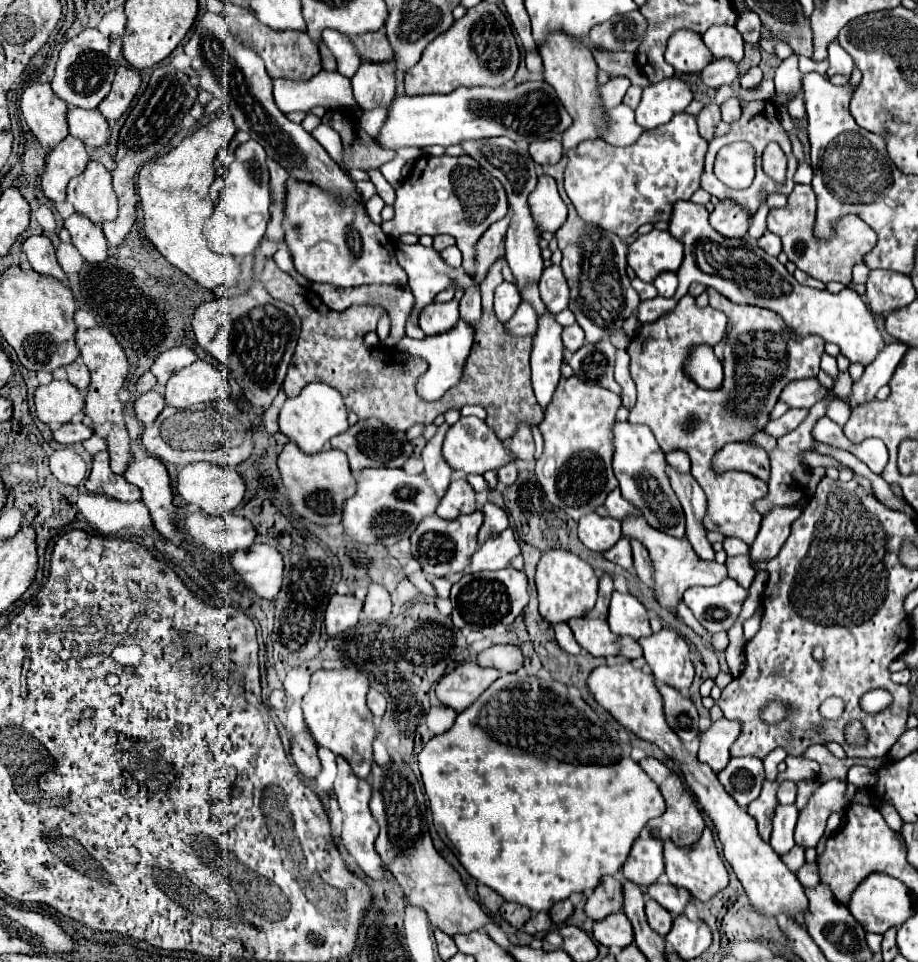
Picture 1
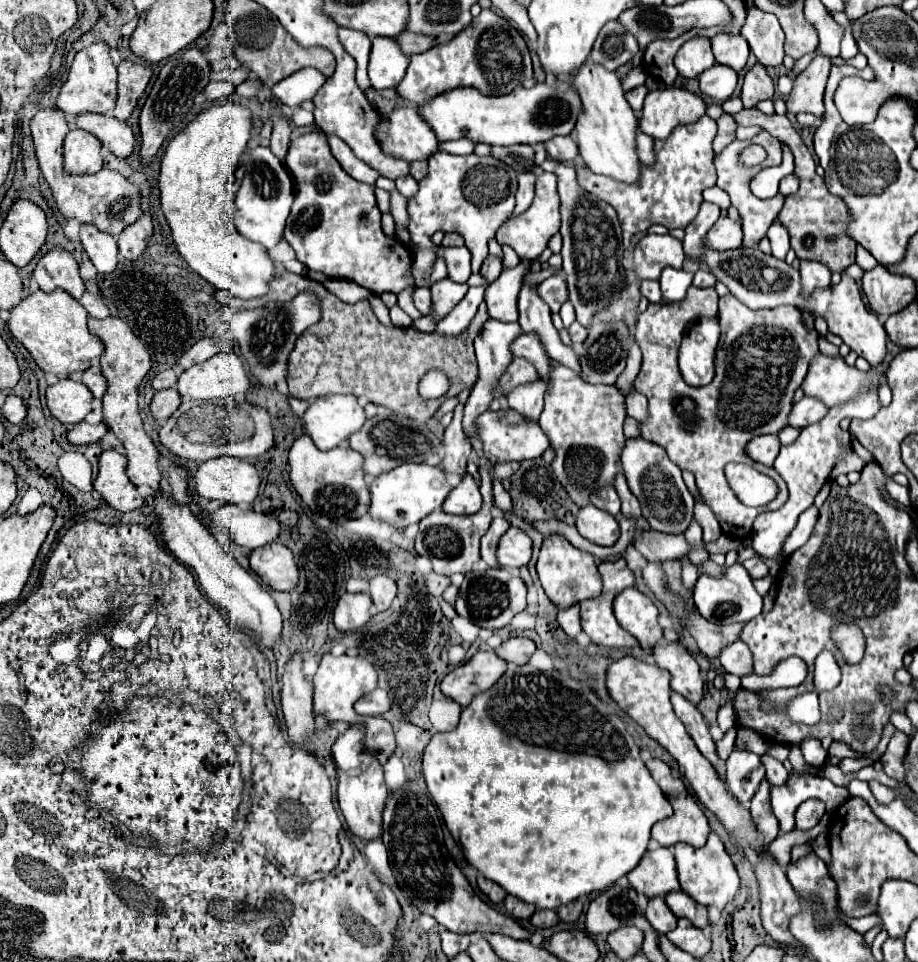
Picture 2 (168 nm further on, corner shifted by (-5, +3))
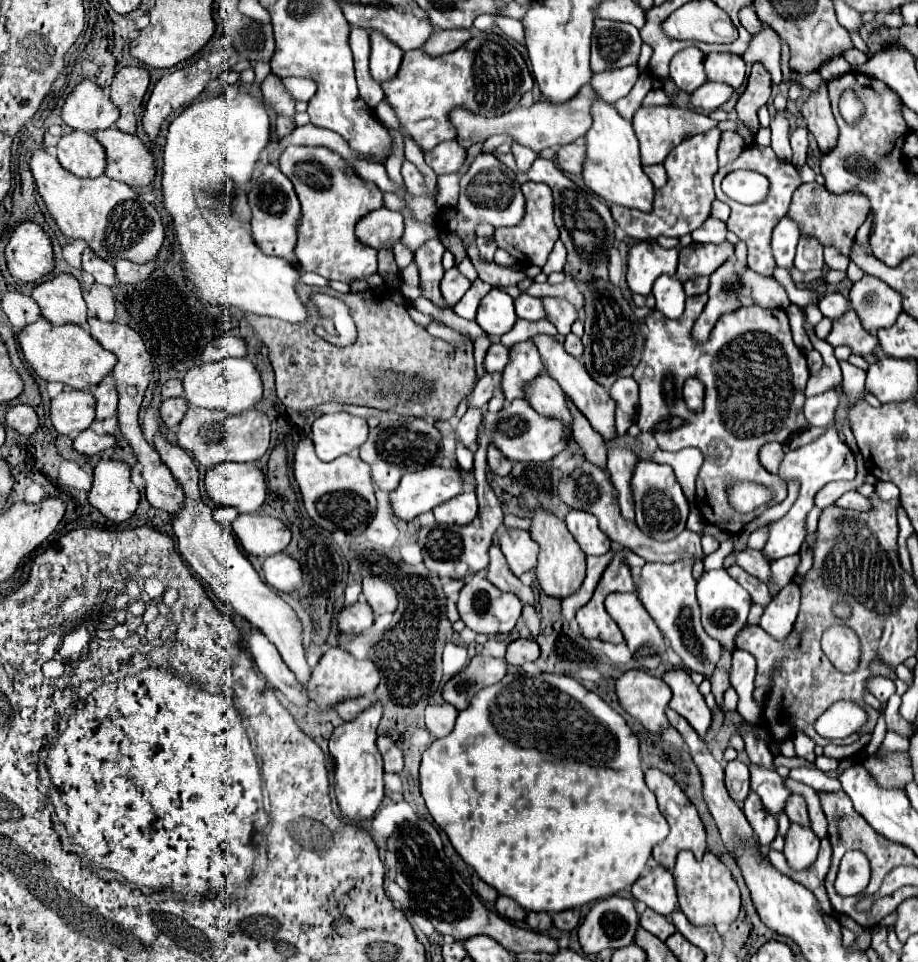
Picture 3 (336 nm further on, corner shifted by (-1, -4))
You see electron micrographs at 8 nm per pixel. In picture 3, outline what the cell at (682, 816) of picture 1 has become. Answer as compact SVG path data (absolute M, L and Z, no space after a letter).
M647 769L647 771L645 771L645 783L647 783L647 787L655 793L657 803L659 803L659 809L661 809L663 817L667 819L667 823L669 823L669 827L671 827L669 837L667 837L661 845L657 845L657 847L653 849L653 859L655 859L661 867L665 867L665 869L673 869L673 867L675 867L677 853L683 851L683 849L693 851L695 859L701 859L703 853L705 853L705 827L703 827L703 823L701 823L701 819L699 819L699 815L697 815L695 805L685 797L685 793L679 789L679 785L677 785L669 775L661 773L659 769Z

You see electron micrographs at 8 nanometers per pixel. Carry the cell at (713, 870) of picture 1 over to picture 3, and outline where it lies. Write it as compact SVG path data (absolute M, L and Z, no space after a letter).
M681 851L677 857L677 865L673 867L673 877L677 883L677 895L681 911L693 925L717 925L717 923L733 923L739 915L741 899L739 887L731 875L731 871L711 853L707 851L701 861L693 859L691 851Z

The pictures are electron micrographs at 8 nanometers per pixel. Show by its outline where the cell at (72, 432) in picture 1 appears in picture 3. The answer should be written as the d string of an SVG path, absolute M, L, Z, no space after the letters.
M85 429L75 437L73 447L75 447L75 451L79 451L83 455L95 455L95 453L115 447L115 437L113 435L97 435L91 429Z

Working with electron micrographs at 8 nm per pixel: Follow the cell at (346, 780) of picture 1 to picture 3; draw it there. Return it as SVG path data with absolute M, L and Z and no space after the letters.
M373 701L363 715L339 725L329 739L329 751L335 759L335 781L337 787L341 787L341 795L337 797L339 809L351 823L371 819L383 801L383 759L375 743L381 715L383 705Z

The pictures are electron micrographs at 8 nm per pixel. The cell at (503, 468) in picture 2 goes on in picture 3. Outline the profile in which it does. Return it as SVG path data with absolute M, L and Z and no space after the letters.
M489 443L487 463L489 463L489 469L495 471L497 475L509 475L511 473L511 461L505 455L501 455L501 451L495 447L495 443Z

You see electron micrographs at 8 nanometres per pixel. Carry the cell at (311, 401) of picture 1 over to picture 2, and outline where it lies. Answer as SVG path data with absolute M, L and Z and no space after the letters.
M327 394L323 398L315 398L309 402L309 408L301 416L307 436L319 450L331 450L335 446L347 444L347 438L357 432L365 422L365 412L359 406L357 398L351 394Z

